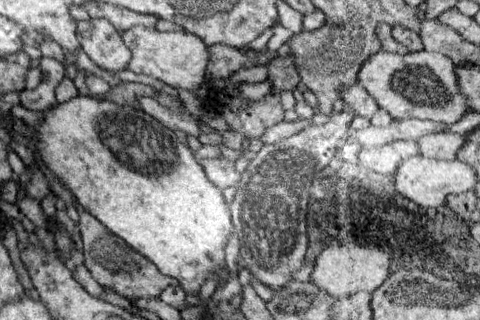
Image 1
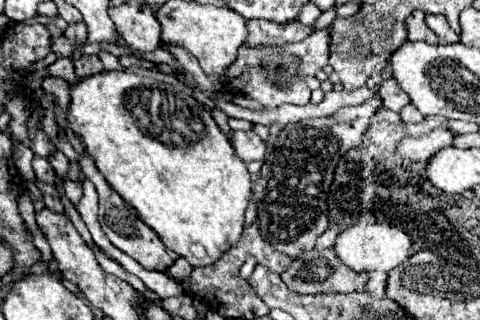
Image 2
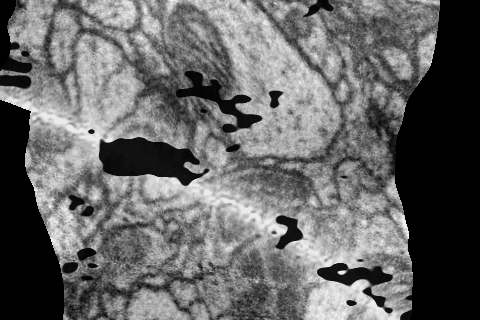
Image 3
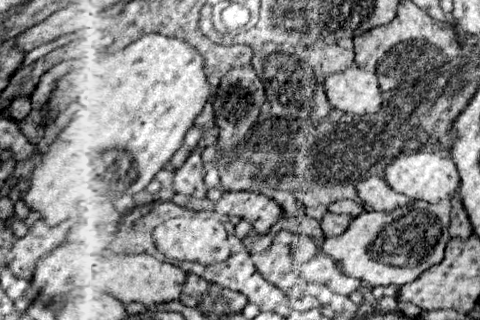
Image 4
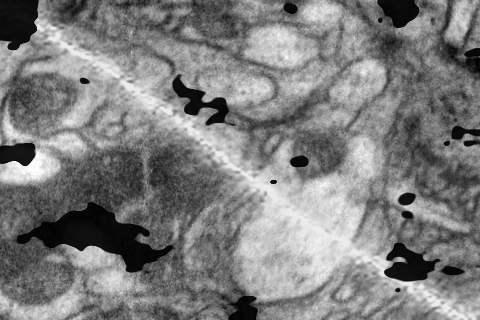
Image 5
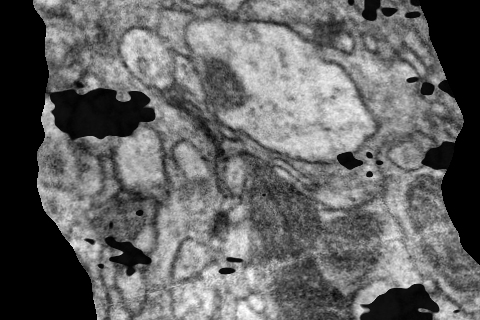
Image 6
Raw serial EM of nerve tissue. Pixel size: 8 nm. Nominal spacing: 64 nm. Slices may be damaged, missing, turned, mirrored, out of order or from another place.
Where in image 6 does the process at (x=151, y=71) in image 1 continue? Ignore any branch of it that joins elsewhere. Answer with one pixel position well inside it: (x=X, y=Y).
(x=139, y=157)

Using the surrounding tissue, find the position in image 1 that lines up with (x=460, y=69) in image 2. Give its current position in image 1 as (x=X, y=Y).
(x=428, y=77)

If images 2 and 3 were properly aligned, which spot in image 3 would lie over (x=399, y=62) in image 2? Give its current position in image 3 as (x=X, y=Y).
(x=146, y=290)

